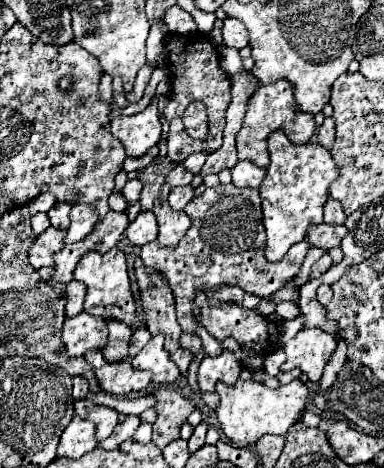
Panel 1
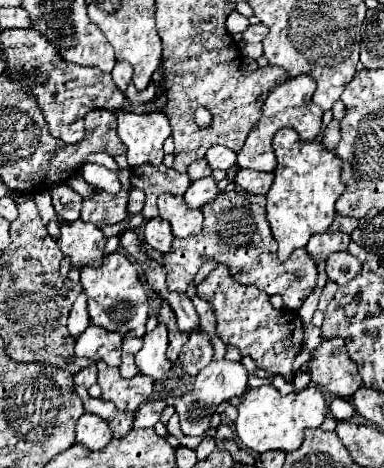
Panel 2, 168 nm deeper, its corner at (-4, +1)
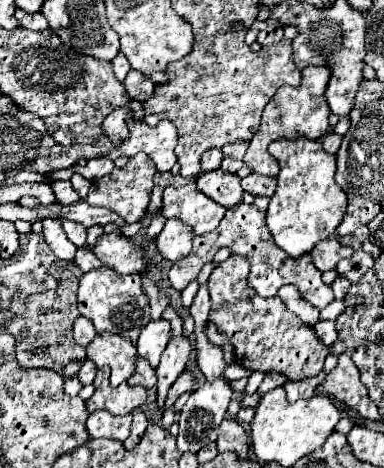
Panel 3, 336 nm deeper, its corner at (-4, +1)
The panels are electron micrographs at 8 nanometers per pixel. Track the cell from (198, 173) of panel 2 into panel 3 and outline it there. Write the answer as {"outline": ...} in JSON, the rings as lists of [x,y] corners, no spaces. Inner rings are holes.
{"outline":[[[209,150],[209,152],[205,152],[203,158],[201,158],[201,170],[203,172],[217,170],[221,166],[221,160],[223,160],[223,152],[221,150]]]}

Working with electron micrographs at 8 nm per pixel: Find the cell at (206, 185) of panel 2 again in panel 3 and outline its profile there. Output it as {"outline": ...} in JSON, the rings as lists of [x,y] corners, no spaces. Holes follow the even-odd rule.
{"outline":[[[213,170],[213,172],[205,172],[199,176],[197,180],[197,190],[201,190],[205,196],[209,196],[211,200],[215,200],[221,206],[235,206],[241,202],[241,184],[239,178],[235,174]]]}

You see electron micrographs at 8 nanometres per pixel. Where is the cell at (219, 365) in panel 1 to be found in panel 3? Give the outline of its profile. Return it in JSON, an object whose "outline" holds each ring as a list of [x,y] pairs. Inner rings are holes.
{"outline":[[[215,378],[213,382],[205,380],[199,388],[195,388],[179,412],[179,434],[177,434],[177,448],[179,452],[199,452],[209,442],[217,440],[217,428],[225,418],[229,400],[231,400],[231,384],[225,378]]]}

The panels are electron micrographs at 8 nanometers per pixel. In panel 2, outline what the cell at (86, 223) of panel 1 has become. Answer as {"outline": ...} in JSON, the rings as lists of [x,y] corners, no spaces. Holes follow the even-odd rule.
{"outline":[[[99,190],[93,194],[93,198],[83,200],[81,220],[93,224],[123,222],[127,218],[127,200],[129,200],[129,190],[121,190],[117,194]]]}

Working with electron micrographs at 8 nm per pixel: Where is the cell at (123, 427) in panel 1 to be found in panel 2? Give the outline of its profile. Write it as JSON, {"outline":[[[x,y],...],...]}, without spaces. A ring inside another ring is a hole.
{"outline":[[[149,400],[145,402],[137,412],[135,412],[135,422],[133,422],[133,428],[151,428],[159,422],[161,418],[161,412],[165,408],[165,400]]]}

